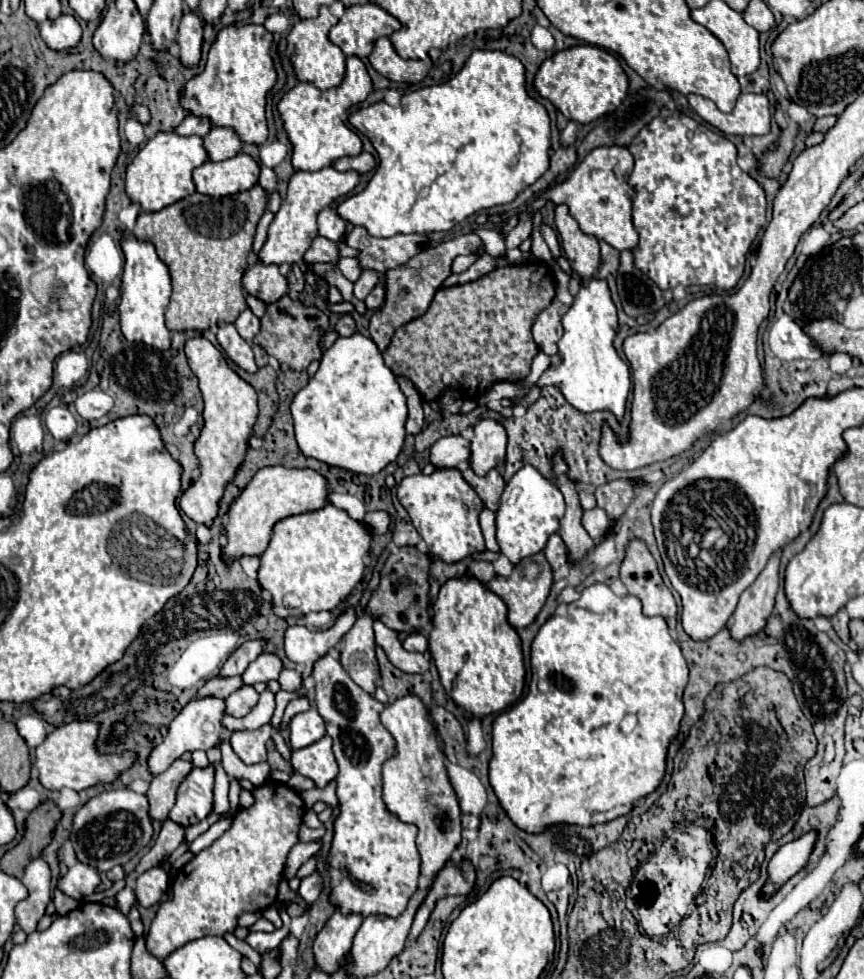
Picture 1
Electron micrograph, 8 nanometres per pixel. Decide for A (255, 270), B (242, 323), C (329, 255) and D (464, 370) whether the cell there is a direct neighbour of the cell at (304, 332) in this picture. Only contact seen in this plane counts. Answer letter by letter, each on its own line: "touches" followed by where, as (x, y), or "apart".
A: touches (277, 301)
B: touches (258, 331)
C: apart
D: apart

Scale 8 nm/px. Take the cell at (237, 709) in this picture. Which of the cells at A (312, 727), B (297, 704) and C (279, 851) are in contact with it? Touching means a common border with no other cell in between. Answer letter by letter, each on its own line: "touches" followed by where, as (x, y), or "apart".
A: apart
B: apart
C: apart

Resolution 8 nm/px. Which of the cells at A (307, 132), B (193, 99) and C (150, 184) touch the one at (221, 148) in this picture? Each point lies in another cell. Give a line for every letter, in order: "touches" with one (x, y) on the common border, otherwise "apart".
A: apart
B: touches (231, 129)
C: touches (204, 148)

